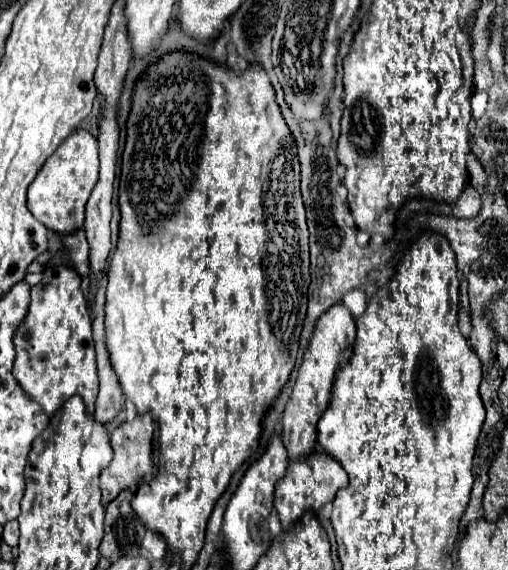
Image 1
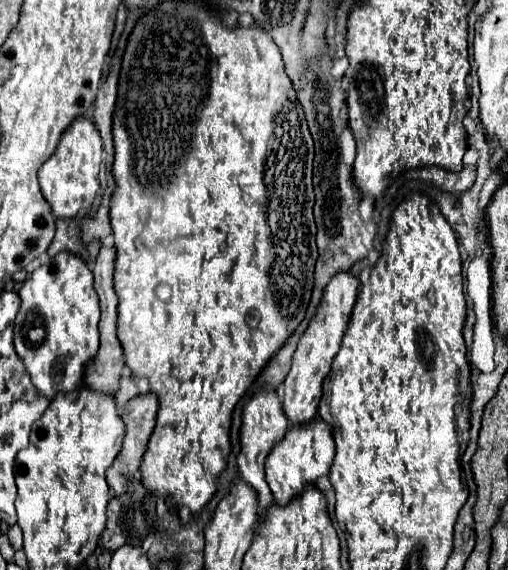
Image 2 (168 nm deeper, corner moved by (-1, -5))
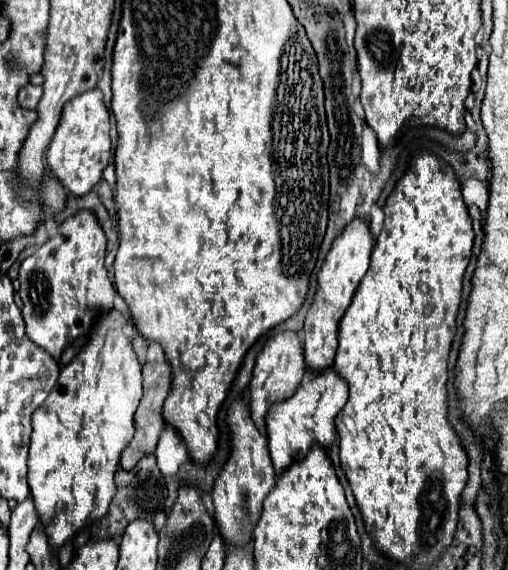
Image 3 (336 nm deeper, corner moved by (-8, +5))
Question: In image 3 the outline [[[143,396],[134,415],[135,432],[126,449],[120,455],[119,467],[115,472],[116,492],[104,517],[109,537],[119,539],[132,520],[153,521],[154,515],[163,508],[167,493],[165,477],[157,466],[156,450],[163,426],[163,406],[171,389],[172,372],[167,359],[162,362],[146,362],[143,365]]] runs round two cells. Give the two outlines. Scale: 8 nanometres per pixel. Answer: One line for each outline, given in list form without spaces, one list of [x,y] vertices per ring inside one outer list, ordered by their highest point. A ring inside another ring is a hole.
[[[167,359],[162,362],[146,362],[143,365],[143,396],[134,415],[135,432],[126,449],[120,455],[119,467],[130,471],[138,464],[142,457],[154,453],[159,442],[163,426],[163,406],[171,389],[172,372]]]
[[[154,453],[142,457],[133,470],[126,471],[121,467],[117,467],[115,485],[117,490],[112,497],[108,511],[106,511],[104,522],[108,520],[108,524],[105,523],[105,526],[109,537],[119,539],[132,520],[145,519],[153,521],[156,512],[163,508],[167,490],[165,477],[163,477],[157,466]]]

